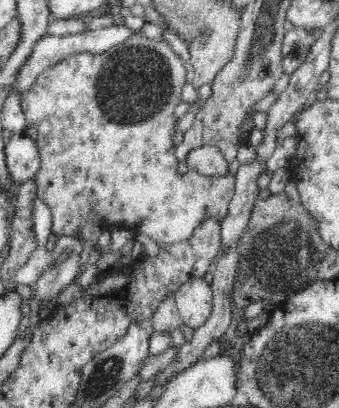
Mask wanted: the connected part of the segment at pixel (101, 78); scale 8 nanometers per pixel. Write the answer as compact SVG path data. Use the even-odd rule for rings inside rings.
M134 31L124 42L116 42L114 46L109 46L108 50L101 53L86 53L83 51L74 52L64 60L56 62L48 69L43 70L36 76L34 84L24 94L20 94L21 107L25 115L26 122L30 128L38 132L38 153L40 153L41 163L36 172L35 183L37 186L37 196L41 198L50 208L52 215L51 230L58 236L72 236L80 232L80 228L86 224L90 213L98 214L105 219L106 226L125 227L137 229L137 232L152 236L158 241L162 241L163 246L177 243L182 239L189 239L194 229L201 224L202 220L214 217L221 220L228 214L229 202L235 192L234 175L224 176L202 176L192 168L185 174L178 173L178 159L174 157L176 145L172 143L172 135L176 131L176 119L174 118L174 108L182 102L182 88L186 88L186 64L178 52L174 52L174 44L166 40L166 36L156 34L146 36L146 32Z

